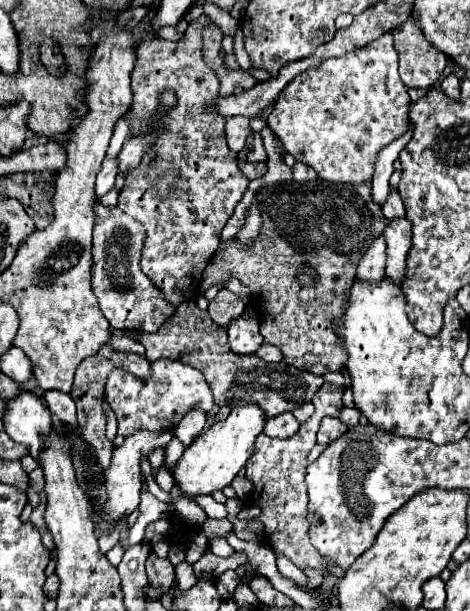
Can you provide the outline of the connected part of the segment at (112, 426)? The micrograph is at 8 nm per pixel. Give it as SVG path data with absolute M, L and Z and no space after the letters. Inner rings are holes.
M104 400L103 408L105 410L106 418L107 418L106 436L114 446L113 440L117 435L117 429L118 429L117 419L114 412L110 408L109 404L105 400Z

